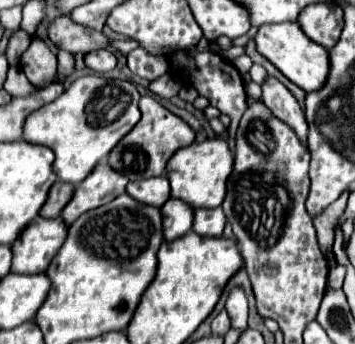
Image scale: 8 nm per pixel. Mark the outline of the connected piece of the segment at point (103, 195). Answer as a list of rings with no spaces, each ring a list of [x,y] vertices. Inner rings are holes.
[[[99,162],[95,170],[83,182],[77,184],[75,194],[71,202],[63,208],[61,218],[65,220],[67,226],[73,224],[83,212],[95,210],[121,196],[125,192],[127,182],[129,180],[123,174],[111,170],[111,166],[107,166],[105,162]]]

